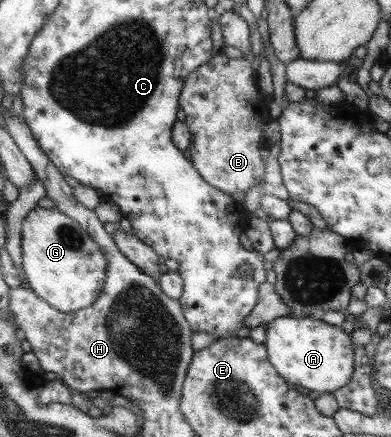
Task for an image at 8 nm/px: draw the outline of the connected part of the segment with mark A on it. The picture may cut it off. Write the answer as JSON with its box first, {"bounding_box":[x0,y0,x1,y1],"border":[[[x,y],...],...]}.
{"bounding_box":[263,317,354,394],"border":[[[277,317],[268,322],[263,345],[267,359],[277,374],[287,383],[309,391],[330,394],[343,387],[353,373],[354,347],[348,333],[339,326],[329,325],[320,319]]]}

